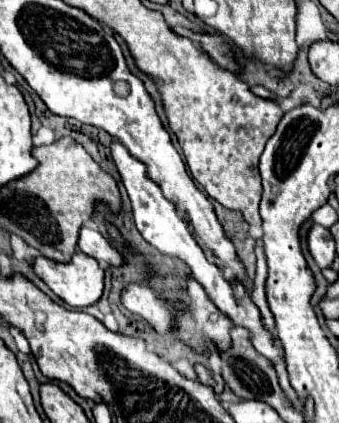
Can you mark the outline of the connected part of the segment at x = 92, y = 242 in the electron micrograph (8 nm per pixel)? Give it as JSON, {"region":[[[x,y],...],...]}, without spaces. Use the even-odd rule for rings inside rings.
{"region":[[[84,226],[84,228],[80,230],[78,248],[80,248],[84,254],[88,254],[88,256],[92,256],[92,258],[96,258],[98,262],[108,264],[108,266],[122,266],[122,264],[126,262],[124,254],[122,254],[108,238],[104,238],[98,230],[92,230],[92,228],[88,228],[88,226]]]}

